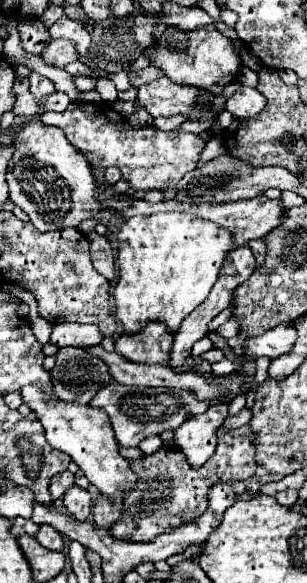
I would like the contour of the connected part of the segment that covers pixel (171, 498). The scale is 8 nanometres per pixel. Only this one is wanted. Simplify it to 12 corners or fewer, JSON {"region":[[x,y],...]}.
{"region":[[250,425],[218,429],[188,465],[176,445],[130,461],[118,539],[150,541],[202,515],[220,481],[256,471]]}

